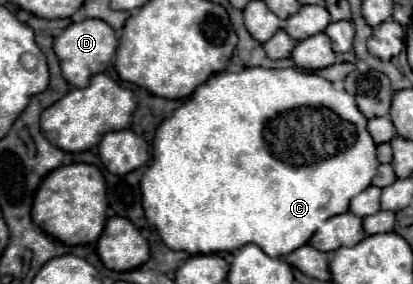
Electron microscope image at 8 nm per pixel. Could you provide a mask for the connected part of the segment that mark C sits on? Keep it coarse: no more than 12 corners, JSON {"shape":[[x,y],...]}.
{"shape":[[216,73],[140,191],[174,251],[270,257],[378,169],[316,73]]}

